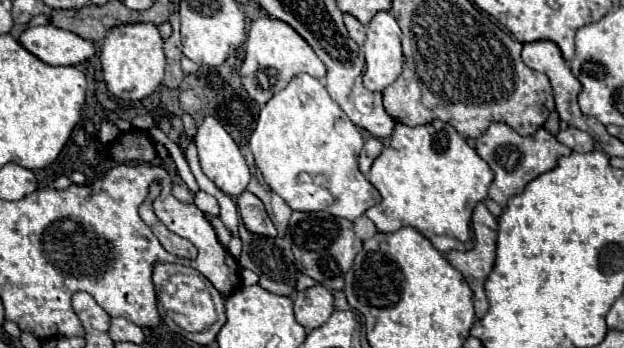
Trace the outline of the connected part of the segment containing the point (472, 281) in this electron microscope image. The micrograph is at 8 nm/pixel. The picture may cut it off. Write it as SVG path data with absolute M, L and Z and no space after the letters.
M479 203L473 211L473 231L475 231L475 247L471 251L449 251L447 261L463 273L467 285L473 291L475 299L475 317L481 319L489 301L485 297L485 281L495 263L495 247L497 247L497 219L489 213L489 209Z

